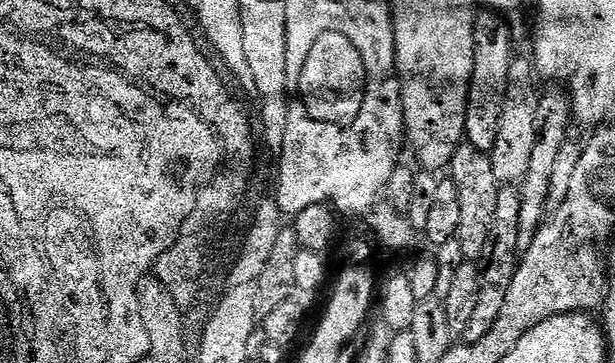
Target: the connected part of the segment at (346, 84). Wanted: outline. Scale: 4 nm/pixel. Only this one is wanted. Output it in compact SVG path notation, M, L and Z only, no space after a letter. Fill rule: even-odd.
M338 34L318 36L316 42L308 47L308 69L302 77L302 92L306 94L312 116L330 122L350 122L360 108L362 78L360 56L348 40ZM342 73L351 74L351 78L345 78Z

